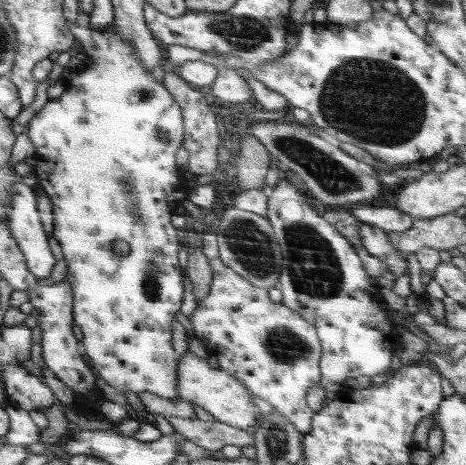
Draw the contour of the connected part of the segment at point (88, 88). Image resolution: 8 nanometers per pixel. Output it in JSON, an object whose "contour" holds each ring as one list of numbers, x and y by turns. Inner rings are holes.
{"contour":[[68,19,68,24,72,32,81,41,81,50,88,57,94,59,94,64,91,67,83,69,79,77,75,76,75,83,70,83,60,98,49,101,34,116,30,122,29,134,31,134,33,144,38,148,35,159,39,160,39,169,34,170,34,174,52,199,54,205,53,234,60,242,65,260,69,264,68,279,73,284,75,290,76,300,74,310,76,323,82,327,85,334,83,341,85,353,97,374,111,386,122,392,151,392,172,400,181,400,181,394,178,393,179,369,177,361,177,357,180,357,180,355,175,353,175,349,171,345,171,323,173,323,175,313,180,310,179,307,181,307,181,301,183,301,183,277,181,277,179,259,177,259,179,239,177,239,175,227,171,225,172,211,167,209,167,205,173,202,177,204,184,203,189,197,182,192,177,194,173,193,181,185,181,177,175,177,177,175,175,153,181,147,185,136,185,133,183,133,183,114,178,102,175,101,175,98,169,93,169,90,163,87,152,73,147,71,144,63,139,59,139,52,136,50,136,47,122,37,120,31,115,28,115,25,111,25,111,27,106,27,105,29,96,28,93,25,85,28,77,23,73,23,70,19],[160,133,166,134,167,141,162,141,159,138],[115,241,127,241,131,249,129,254,119,255,117,251,113,251,115,249]]}

